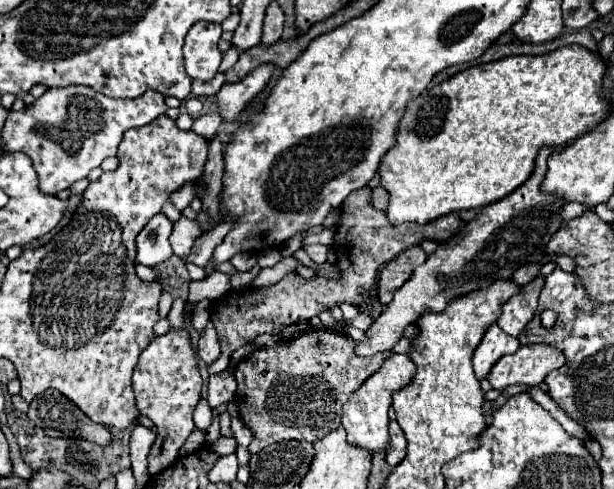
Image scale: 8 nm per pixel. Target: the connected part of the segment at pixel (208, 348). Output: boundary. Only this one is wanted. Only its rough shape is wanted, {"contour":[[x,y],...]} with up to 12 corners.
{"contour":[[214,326],[198,342],[198,358],[210,366],[220,356]]}

